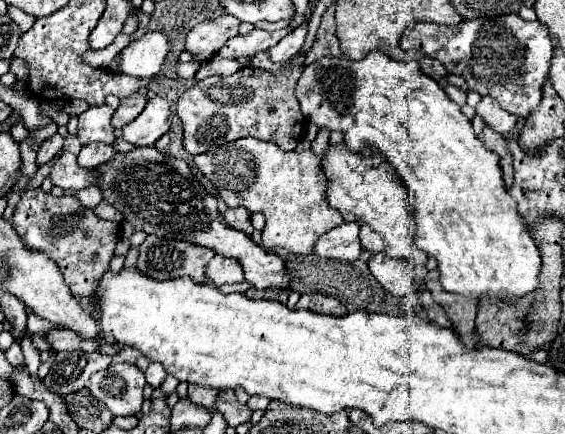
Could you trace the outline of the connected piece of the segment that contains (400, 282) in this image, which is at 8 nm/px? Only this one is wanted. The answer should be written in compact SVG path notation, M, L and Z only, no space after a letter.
M377 253L369 259L371 275L387 289L391 295L403 297L413 293L413 267L405 265L405 261L389 259L383 253Z

